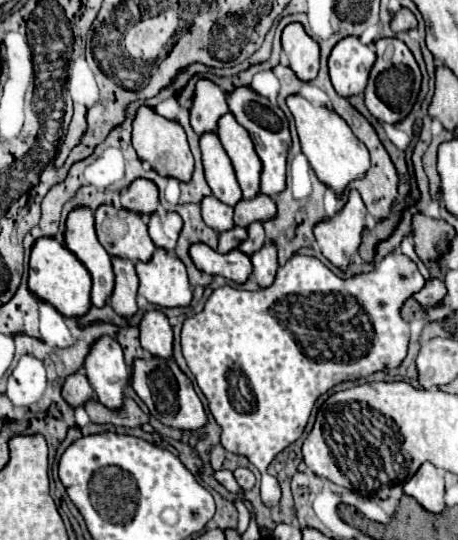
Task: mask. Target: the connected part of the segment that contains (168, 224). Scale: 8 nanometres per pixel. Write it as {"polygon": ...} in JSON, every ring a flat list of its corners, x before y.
{"polygon":[[155,212,151,218,149,218,149,236,153,238,155,246,171,252,177,244,177,238,179,238,179,232,181,232,181,218,179,214,175,212,167,212,165,220,159,218,159,214]]}

